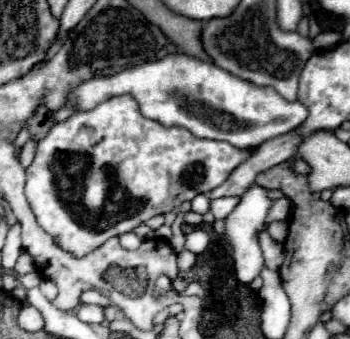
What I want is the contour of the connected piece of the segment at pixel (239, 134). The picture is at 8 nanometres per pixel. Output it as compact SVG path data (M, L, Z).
M169 54L161 60L145 62L111 76L83 80L67 94L67 106L83 112L95 108L103 98L121 94L131 94L145 118L157 120L163 126L183 126L197 138L227 140L241 150L257 148L265 140L287 134L307 118L307 108L299 100L287 102L271 88L245 82L215 64L187 54Z

